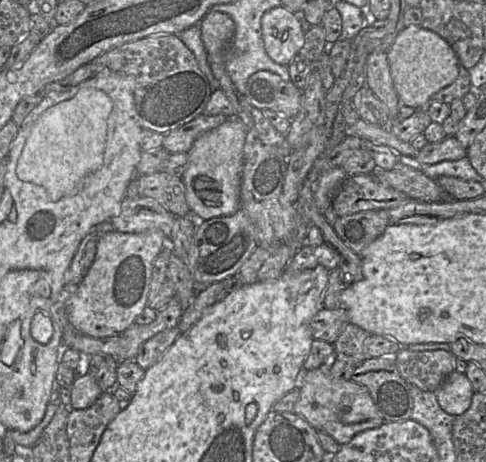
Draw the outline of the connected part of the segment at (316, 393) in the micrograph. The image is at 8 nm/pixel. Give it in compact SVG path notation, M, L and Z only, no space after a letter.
M327 367L302 373L299 380L299 399L293 412L303 417L317 431L324 431L332 436L340 446L348 443L356 434L377 428L385 422L365 386L351 379L333 378Z

